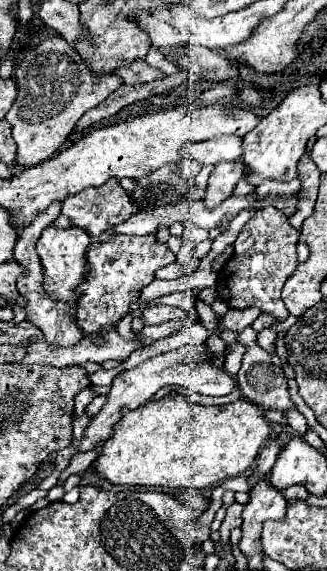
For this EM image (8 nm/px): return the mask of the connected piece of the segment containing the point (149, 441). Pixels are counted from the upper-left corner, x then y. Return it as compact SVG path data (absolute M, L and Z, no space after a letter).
M170 393L166 399L148 401L136 411L128 413L114 427L114 435L104 443L102 451L94 461L94 469L102 481L110 485L144 485L144 487L168 487L168 489L196 489L202 491L230 477L242 475L258 451L266 443L270 435L270 423L262 415L264 411L248 403L246 399L238 399L236 403L224 407L204 407L190 397L180 393Z

